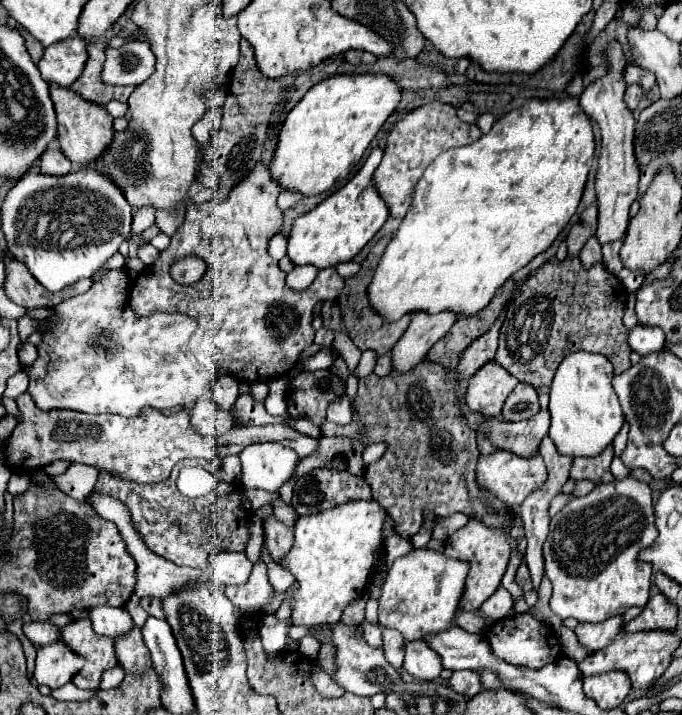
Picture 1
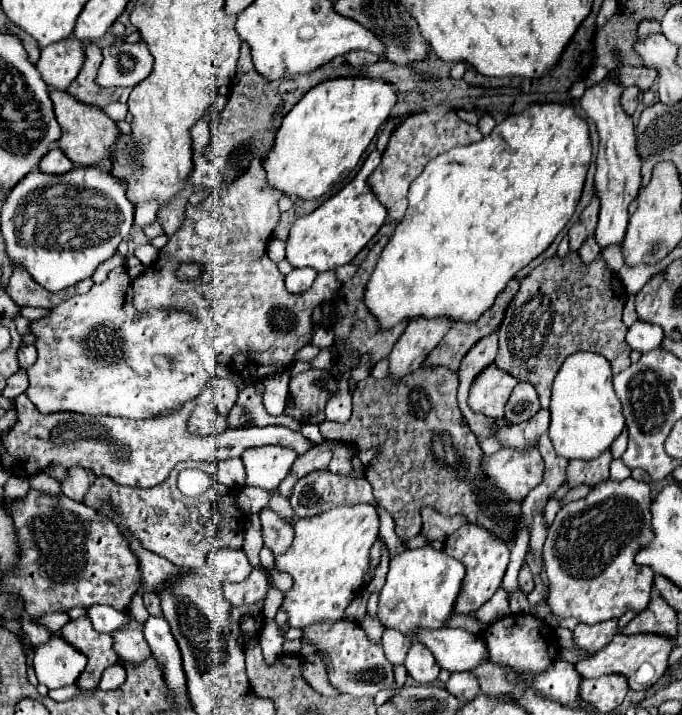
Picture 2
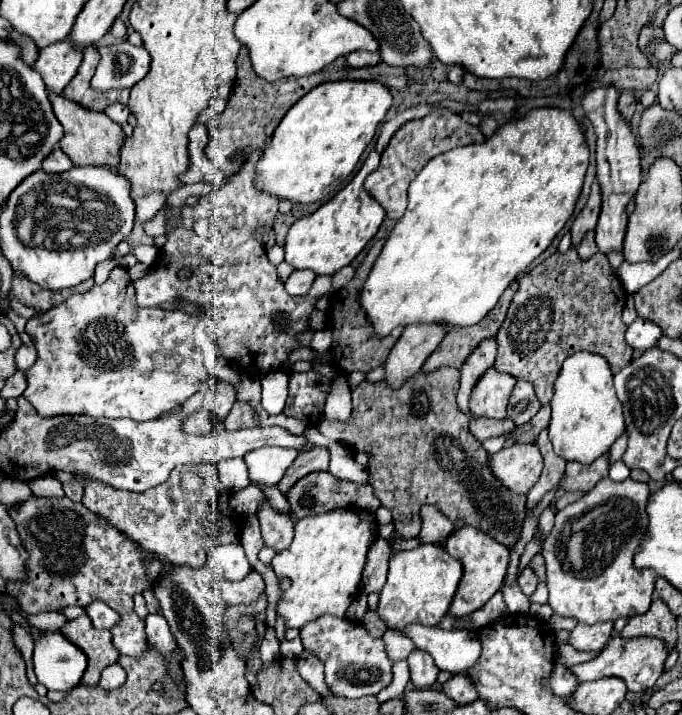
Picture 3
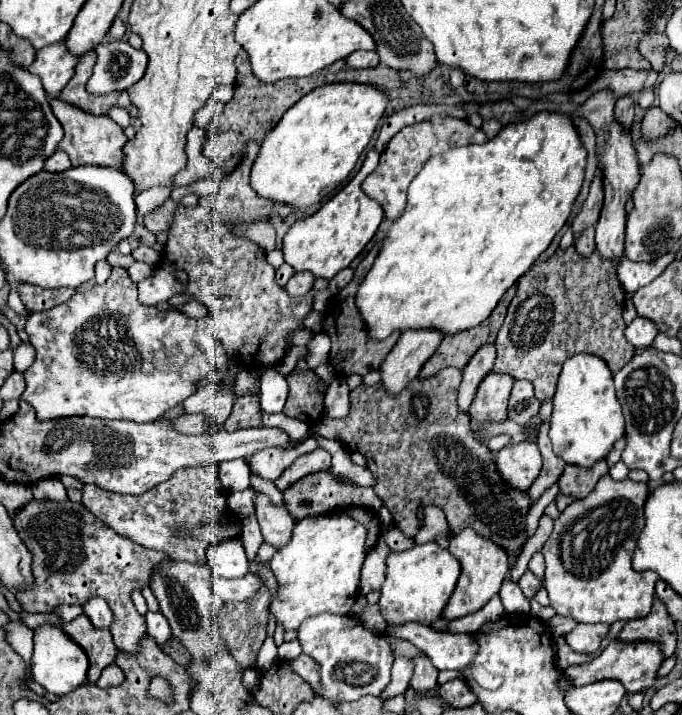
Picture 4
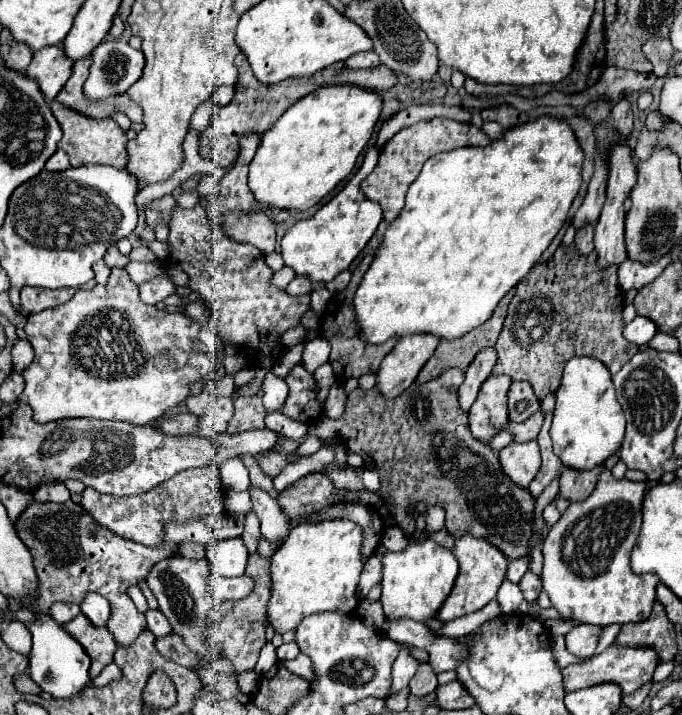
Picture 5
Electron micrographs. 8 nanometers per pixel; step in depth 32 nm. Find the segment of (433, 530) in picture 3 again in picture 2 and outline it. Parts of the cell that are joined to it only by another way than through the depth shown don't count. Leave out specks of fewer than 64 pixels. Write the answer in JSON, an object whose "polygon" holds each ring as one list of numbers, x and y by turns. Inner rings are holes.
{"polygon":[[424,508,422,520,424,520,422,534,424,534,430,542,432,542,432,540,444,542,450,534,453,534,467,523,466,518,461,514,453,517,440,516,438,512,432,512,430,508]]}

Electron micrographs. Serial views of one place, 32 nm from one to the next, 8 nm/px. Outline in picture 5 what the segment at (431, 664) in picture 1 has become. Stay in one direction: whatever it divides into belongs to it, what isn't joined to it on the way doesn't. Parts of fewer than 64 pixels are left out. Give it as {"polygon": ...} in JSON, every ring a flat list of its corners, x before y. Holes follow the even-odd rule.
{"polygon":[[420,662,418,670,414,674,414,678,410,680,410,690,414,696,426,696,430,692,434,692,438,686,436,682,436,672,432,670,432,666,428,662]]}

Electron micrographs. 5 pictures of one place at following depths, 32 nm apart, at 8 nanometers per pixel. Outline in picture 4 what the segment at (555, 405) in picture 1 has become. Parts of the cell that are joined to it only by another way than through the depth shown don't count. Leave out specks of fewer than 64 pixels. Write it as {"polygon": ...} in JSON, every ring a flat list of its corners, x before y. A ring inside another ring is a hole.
{"polygon":[[586,352,570,356,558,378,552,404,550,440,554,452,568,464,592,466,596,460,608,456,614,442,624,436,624,416,616,398,612,372,600,356,590,356]]}

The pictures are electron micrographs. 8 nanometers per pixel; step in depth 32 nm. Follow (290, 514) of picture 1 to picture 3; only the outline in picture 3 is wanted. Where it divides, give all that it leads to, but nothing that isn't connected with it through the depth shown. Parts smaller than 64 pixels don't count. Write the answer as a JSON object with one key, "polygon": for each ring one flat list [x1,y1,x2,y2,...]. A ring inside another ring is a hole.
{"polygon":[[257,486,262,490,262,492,266,492,266,496,268,496,268,504,272,506,272,508,276,508,278,512,284,512,284,514,288,514,290,516,290,506,288,506,288,500,286,500,286,496,278,490,278,488,268,488,267,486]]}

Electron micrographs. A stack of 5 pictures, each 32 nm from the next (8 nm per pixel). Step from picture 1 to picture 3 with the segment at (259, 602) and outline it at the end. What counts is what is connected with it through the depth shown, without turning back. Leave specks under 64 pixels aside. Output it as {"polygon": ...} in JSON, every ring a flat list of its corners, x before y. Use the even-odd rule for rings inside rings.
{"polygon":[[252,570,240,582,226,582,226,580,218,582,218,588,220,588,224,602,228,602,228,604,250,604,264,594,266,584,264,584,262,574]]}

